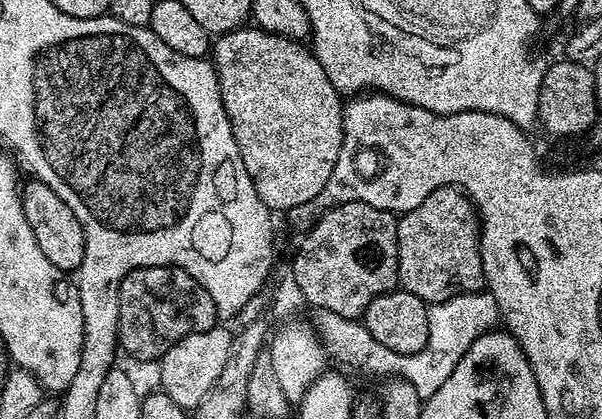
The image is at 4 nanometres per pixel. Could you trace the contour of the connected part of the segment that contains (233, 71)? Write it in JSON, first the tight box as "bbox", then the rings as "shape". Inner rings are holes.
{"bbox":[212,25,344,213],"shape":[[[243,25],[237,31],[227,31],[212,43],[212,62],[218,75],[218,89],[226,116],[236,137],[244,169],[256,185],[260,201],[271,212],[289,213],[293,207],[313,204],[314,198],[328,185],[336,157],[342,144],[342,112],[344,99],[334,88],[328,73],[320,65],[313,50],[302,48],[301,42],[273,35],[254,25]]]}

